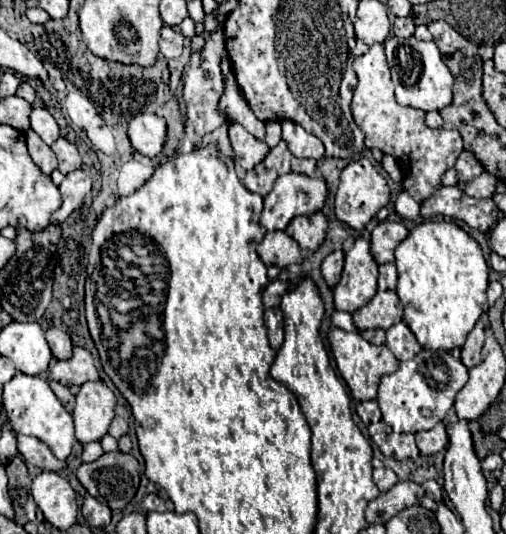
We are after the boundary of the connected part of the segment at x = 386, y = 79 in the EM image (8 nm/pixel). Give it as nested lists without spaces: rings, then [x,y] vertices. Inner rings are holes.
[[[380,43],[372,45],[368,53],[354,61],[358,75],[358,85],[352,97],[352,115],[356,125],[366,137],[368,149],[380,149],[382,153],[394,155],[407,173],[402,182],[404,191],[408,191],[418,203],[426,201],[436,189],[442,187],[442,175],[454,167],[458,155],[462,153],[462,137],[456,131],[448,129],[430,129],[424,123],[424,111],[402,107],[394,99],[394,83],[390,79],[390,67],[386,63],[384,47]],[[411,176],[415,181],[411,181]]]

